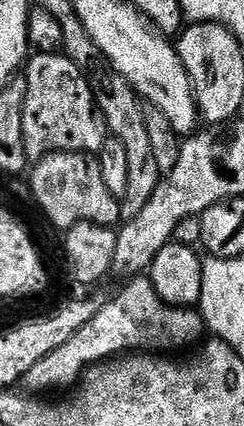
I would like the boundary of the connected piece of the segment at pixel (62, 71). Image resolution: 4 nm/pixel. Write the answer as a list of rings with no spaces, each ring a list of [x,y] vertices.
[[[61,52],[34,53],[24,67],[24,74],[21,120],[26,159],[40,160],[46,154],[96,152],[101,149],[107,131],[93,97],[93,89],[89,86],[89,78],[80,66]]]

